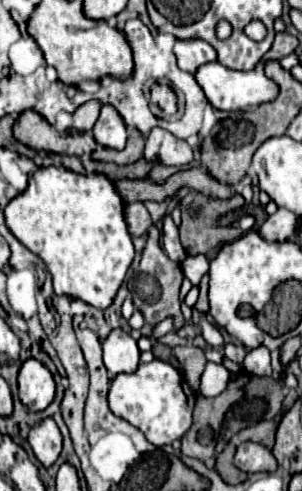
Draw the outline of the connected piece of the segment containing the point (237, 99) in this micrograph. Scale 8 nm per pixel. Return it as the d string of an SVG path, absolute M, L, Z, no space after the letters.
M212 61L212 63L206 63L206 65L198 67L198 71L194 73L194 79L202 87L206 99L210 101L210 105L220 109L220 111L246 109L250 105L266 103L266 101L270 101L270 99L274 99L278 95L278 85L264 75L264 65L262 63L258 63L258 67L254 71L240 73L240 71L226 69L218 61Z

